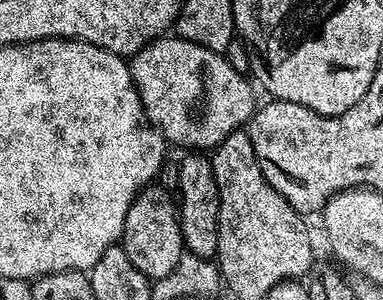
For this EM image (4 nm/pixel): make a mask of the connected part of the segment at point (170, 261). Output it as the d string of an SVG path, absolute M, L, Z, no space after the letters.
M156 188L143 189L130 203L122 238L122 247L126 255L130 255L130 263L150 279L169 275L185 251L177 202L173 194L171 197L166 190Z

